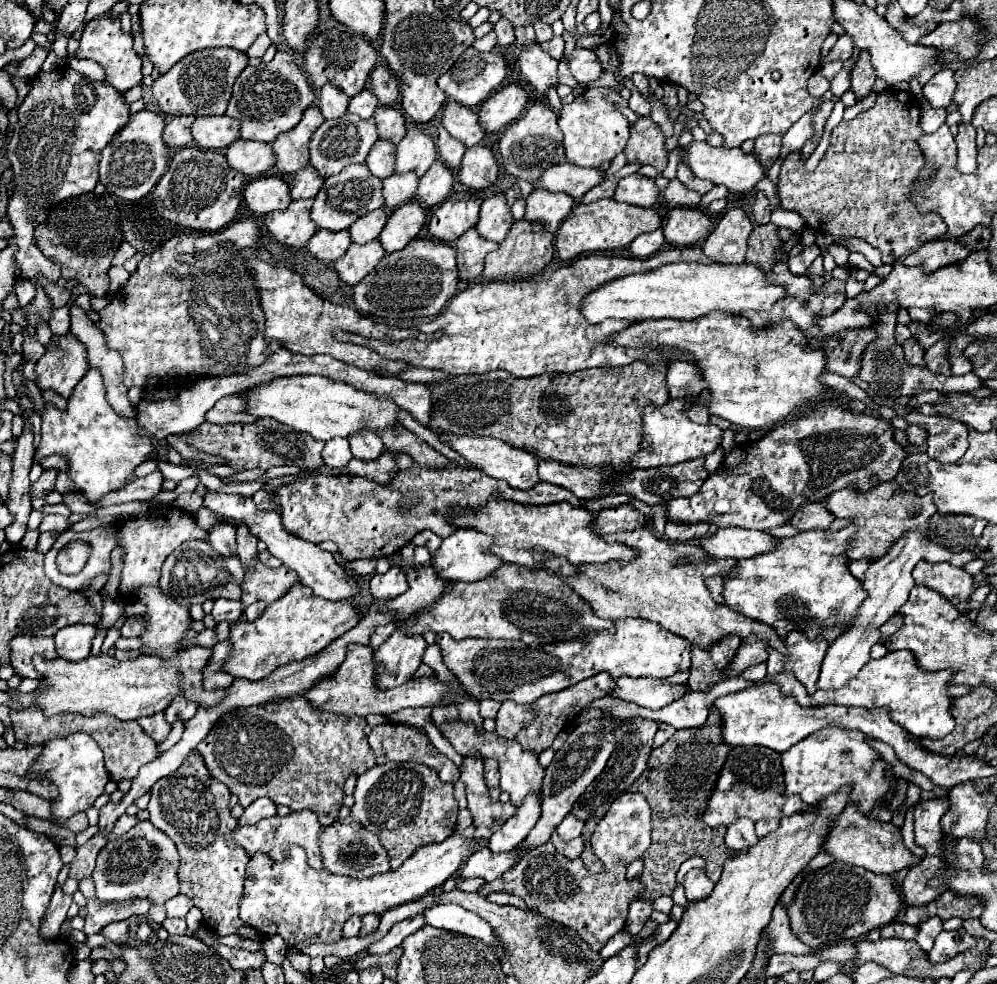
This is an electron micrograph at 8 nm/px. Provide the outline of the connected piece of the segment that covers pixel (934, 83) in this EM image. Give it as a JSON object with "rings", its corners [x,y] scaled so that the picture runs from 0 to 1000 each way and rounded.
{"rings":[[[943,71],[937,75],[927,87],[927,100],[935,106],[935,110],[951,110],[955,104],[959,83],[955,71]]]}

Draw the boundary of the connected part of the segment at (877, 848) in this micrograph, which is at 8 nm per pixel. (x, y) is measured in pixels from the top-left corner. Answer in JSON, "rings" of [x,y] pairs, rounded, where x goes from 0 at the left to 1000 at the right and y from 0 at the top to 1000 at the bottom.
{"rings":[[[851,819],[847,821],[847,825],[843,829],[839,829],[835,833],[835,841],[828,848],[824,864],[830,866],[837,874],[849,876],[853,880],[865,880],[877,888],[897,888],[909,880],[917,880],[923,876],[919,870],[915,870],[907,862],[901,839],[863,829],[863,825],[859,825],[859,821],[851,821]]]}

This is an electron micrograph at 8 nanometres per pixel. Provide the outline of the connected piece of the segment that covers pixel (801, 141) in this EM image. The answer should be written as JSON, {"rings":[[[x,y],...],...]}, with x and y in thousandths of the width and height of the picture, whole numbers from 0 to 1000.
{"rings":[[[808,114],[808,116],[806,116],[798,126],[794,126],[794,130],[786,136],[782,163],[786,163],[792,154],[802,152],[802,150],[808,146],[808,142],[814,138],[814,126],[812,126],[814,118],[816,118],[816,114]]]}

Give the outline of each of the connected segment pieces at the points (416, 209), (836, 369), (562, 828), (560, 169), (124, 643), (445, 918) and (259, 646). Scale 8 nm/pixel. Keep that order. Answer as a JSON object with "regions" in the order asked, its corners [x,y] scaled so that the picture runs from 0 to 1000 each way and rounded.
{"regions":[[[[409,205],[409,207],[397,211],[391,217],[391,222],[389,222],[389,226],[381,238],[383,252],[387,256],[399,256],[411,244],[417,242],[417,238],[425,230],[425,224],[427,224],[425,213],[417,205]]],[[[879,331],[871,333],[853,333],[841,339],[843,350],[835,356],[828,358],[828,374],[830,378],[849,382],[849,384],[859,384],[863,378],[863,368],[865,368],[865,358],[867,354],[879,346]]],[[[570,827],[570,829],[564,833],[564,837],[558,841],[558,846],[560,846],[560,850],[562,850],[564,854],[574,854],[574,852],[580,852],[580,850],[582,850],[584,839],[586,839],[584,833],[580,833],[576,827]]],[[[556,167],[546,173],[546,177],[534,185],[536,191],[548,191],[554,195],[568,195],[572,197],[578,205],[598,187],[606,183],[606,175],[598,171],[584,171],[578,167]]],[[[120,647],[115,653],[115,659],[120,661],[133,660],[141,662],[142,653],[138,647],[135,648]]],[[[437,919],[437,921],[427,923],[423,929],[425,929],[425,937],[429,941],[445,943],[445,945],[453,945],[453,947],[461,947],[461,949],[479,953],[485,959],[489,959],[489,963],[495,965],[497,974],[504,972],[504,963],[499,961],[499,955],[495,953],[493,943],[479,929],[467,925],[459,919]]],[[[295,593],[289,604],[281,608],[281,612],[271,614],[255,632],[241,630],[231,638],[233,665],[225,675],[225,683],[235,689],[267,689],[279,677],[301,673],[323,663],[331,652],[353,640],[359,632],[361,620],[355,608],[333,612],[323,606],[313,606],[313,600],[305,593]]]]}

